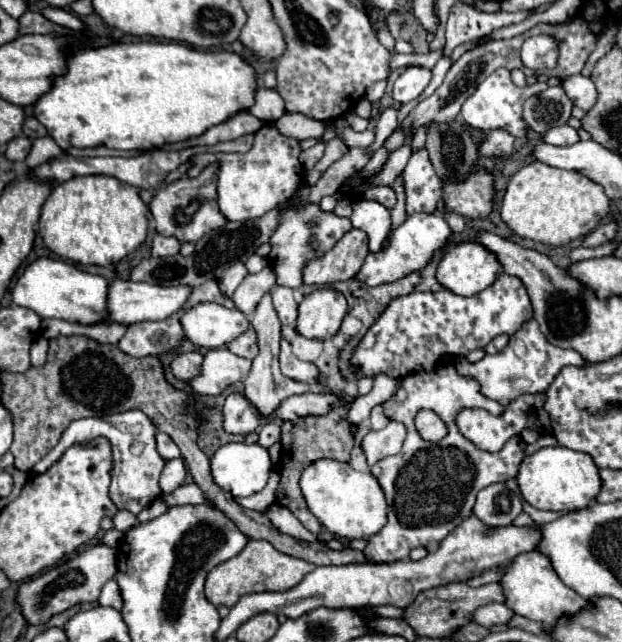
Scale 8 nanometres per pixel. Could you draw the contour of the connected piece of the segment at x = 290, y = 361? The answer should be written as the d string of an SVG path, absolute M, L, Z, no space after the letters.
M282 340L282 350L280 350L280 372L292 380L306 382L306 384L316 384L320 376L316 364L296 358L292 346L286 340Z

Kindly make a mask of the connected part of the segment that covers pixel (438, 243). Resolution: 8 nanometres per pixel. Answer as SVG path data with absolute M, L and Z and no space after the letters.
M440 212L430 214L430 216L412 214L406 218L406 222L400 228L396 228L390 234L390 246L386 250L368 254L356 278L364 282L366 286L380 286L386 282L396 282L398 278L404 278L406 274L410 274L410 270L422 270L422 266L428 266L430 260L448 244L450 236L452 236L452 230Z

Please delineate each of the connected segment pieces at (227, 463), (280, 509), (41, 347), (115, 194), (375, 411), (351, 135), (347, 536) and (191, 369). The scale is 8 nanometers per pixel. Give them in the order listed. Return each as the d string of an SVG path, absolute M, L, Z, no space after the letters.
M238 442L238 444L224 444L216 450L216 454L212 456L210 462L212 468L212 478L214 482L228 494L242 498L242 496L252 496L258 494L260 490L264 490L270 472L272 472L272 460L270 454L264 446L260 444L246 444L246 442Z
M272 504L268 510L266 510L266 516L270 518L270 522L284 534L288 536L294 536L298 540L304 540L304 542L314 542L316 536L310 534L300 522L298 518L294 518L294 514L290 514L290 510L286 510L286 506L278 506L278 504Z
M36 338L34 346L30 348L30 358L32 358L32 366L42 366L46 362L46 354L48 354L48 340L46 338Z
M76 176L52 188L52 194L42 206L38 234L42 236L44 244L64 260L108 266L108 264L120 262L124 256L134 252L146 240L146 232L148 232L146 212L148 208L134 186L126 186L124 182L118 182L116 178L110 178L110 176Z
M374 406L374 408L372 408L372 414L370 414L370 422L372 422L372 428L374 428L374 430L380 430L380 428L384 428L390 420L386 418L386 414L382 414L382 406Z
M344 128L338 132L338 136L352 148L362 148L368 150L374 144L374 130L364 130L364 132L354 132L352 128Z
M322 458L302 472L300 488L308 508L320 520L320 524L324 524L328 532L342 540L368 540L370 536L378 534L382 526L386 526L386 498L378 486L378 480L370 472L356 472L346 462Z
M186 352L174 358L172 362L172 372L180 380L190 380L198 376L198 370L202 368L202 354L200 352Z

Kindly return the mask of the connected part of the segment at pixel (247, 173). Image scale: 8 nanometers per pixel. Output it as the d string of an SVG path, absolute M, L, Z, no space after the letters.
M266 124L256 132L256 144L246 154L204 154L192 156L190 168L186 172L188 178L198 176L210 162L218 162L218 204L222 214L228 220L252 220L264 216L278 204L290 200L292 192L296 192L302 184L304 166L298 160L302 152L300 142L296 138L286 138L274 124Z

